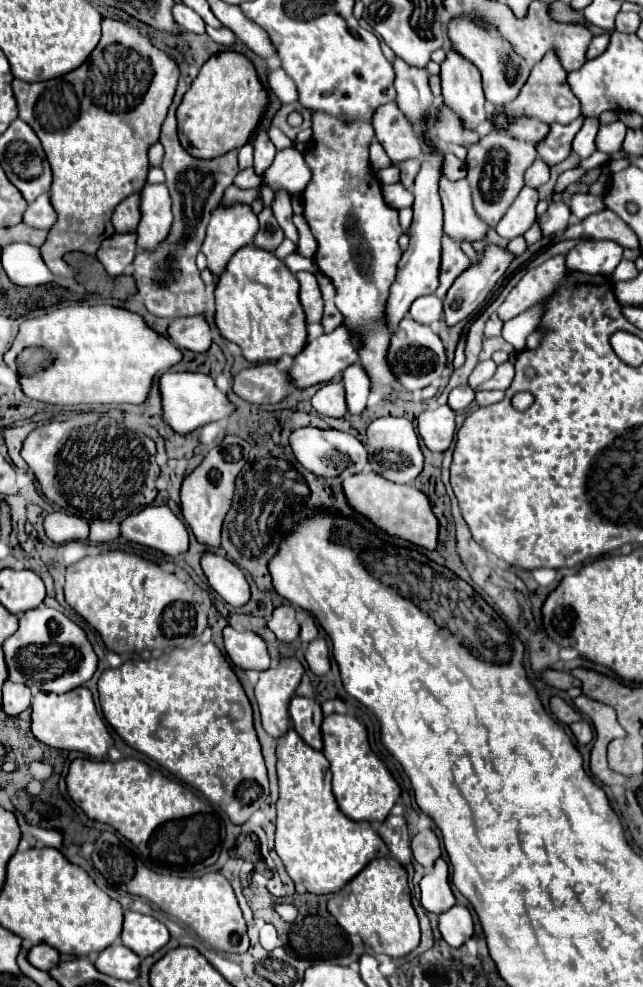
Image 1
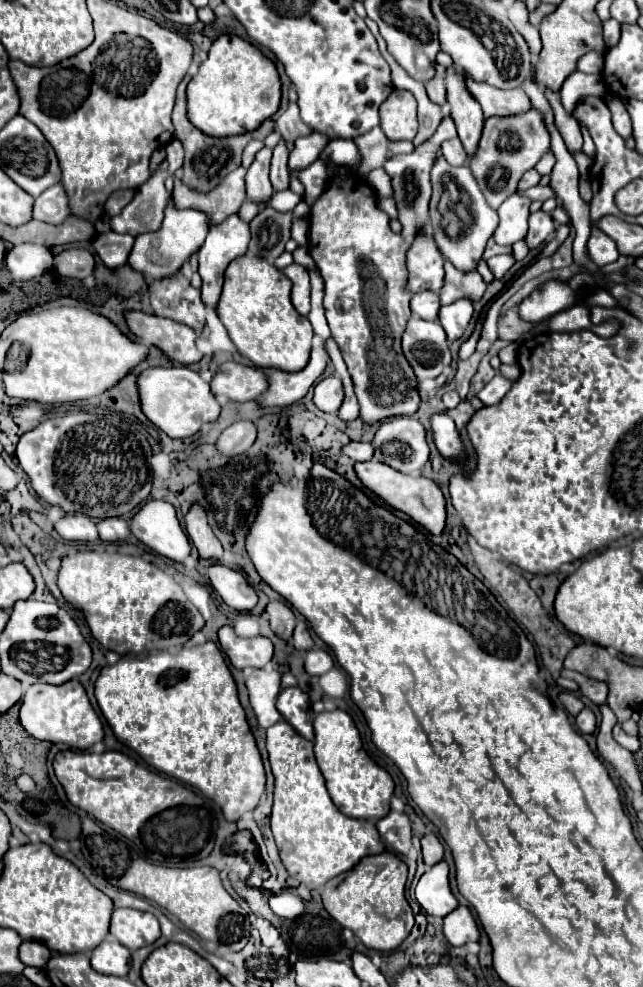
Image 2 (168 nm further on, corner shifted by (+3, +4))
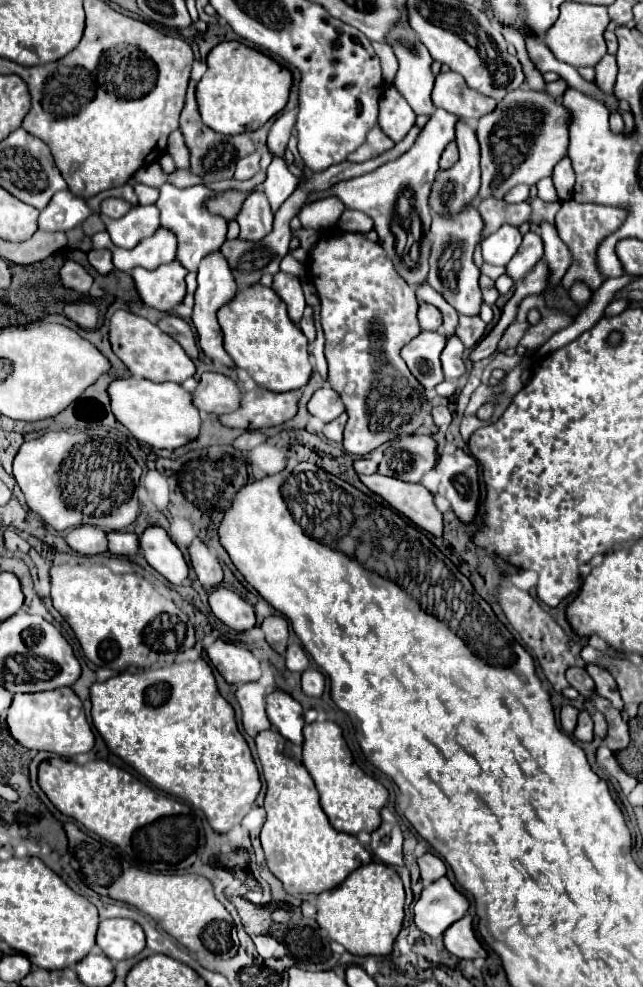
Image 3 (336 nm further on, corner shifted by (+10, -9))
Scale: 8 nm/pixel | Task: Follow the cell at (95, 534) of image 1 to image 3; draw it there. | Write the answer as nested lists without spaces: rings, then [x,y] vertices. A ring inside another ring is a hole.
[[[109,532],[109,552],[115,556],[133,556],[139,552],[139,536],[129,532]]]

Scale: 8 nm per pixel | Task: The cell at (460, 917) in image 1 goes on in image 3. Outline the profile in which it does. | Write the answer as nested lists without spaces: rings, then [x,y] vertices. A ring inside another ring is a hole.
[[[465,916],[459,922],[455,922],[453,926],[449,926],[443,940],[445,940],[445,948],[451,954],[455,954],[457,958],[467,958],[467,960],[487,958],[487,950],[475,936],[471,916]]]

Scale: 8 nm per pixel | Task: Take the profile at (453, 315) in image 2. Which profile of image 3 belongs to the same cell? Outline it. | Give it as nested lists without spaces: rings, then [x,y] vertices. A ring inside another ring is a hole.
[[[459,336],[449,338],[443,354],[441,354],[441,362],[443,362],[443,372],[445,378],[449,380],[457,380],[459,376],[465,374],[465,360],[463,360],[463,352],[465,346],[463,342],[459,342]]]

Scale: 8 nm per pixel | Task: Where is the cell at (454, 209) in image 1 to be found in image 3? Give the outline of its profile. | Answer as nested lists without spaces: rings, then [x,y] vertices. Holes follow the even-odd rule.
[[[471,206],[471,210],[463,210],[463,214],[459,214],[459,218],[451,218],[451,220],[453,222],[433,216],[433,224],[431,224],[433,248],[431,248],[431,270],[429,270],[427,282],[459,314],[479,316],[483,296],[481,296],[481,288],[479,288],[479,268],[473,264],[473,252],[479,242],[483,220],[475,206]]]

